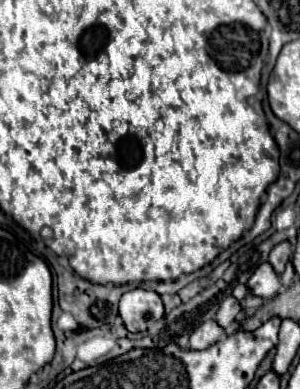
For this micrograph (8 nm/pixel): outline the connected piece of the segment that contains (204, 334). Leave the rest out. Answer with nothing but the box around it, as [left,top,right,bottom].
[190,320,226,350]

